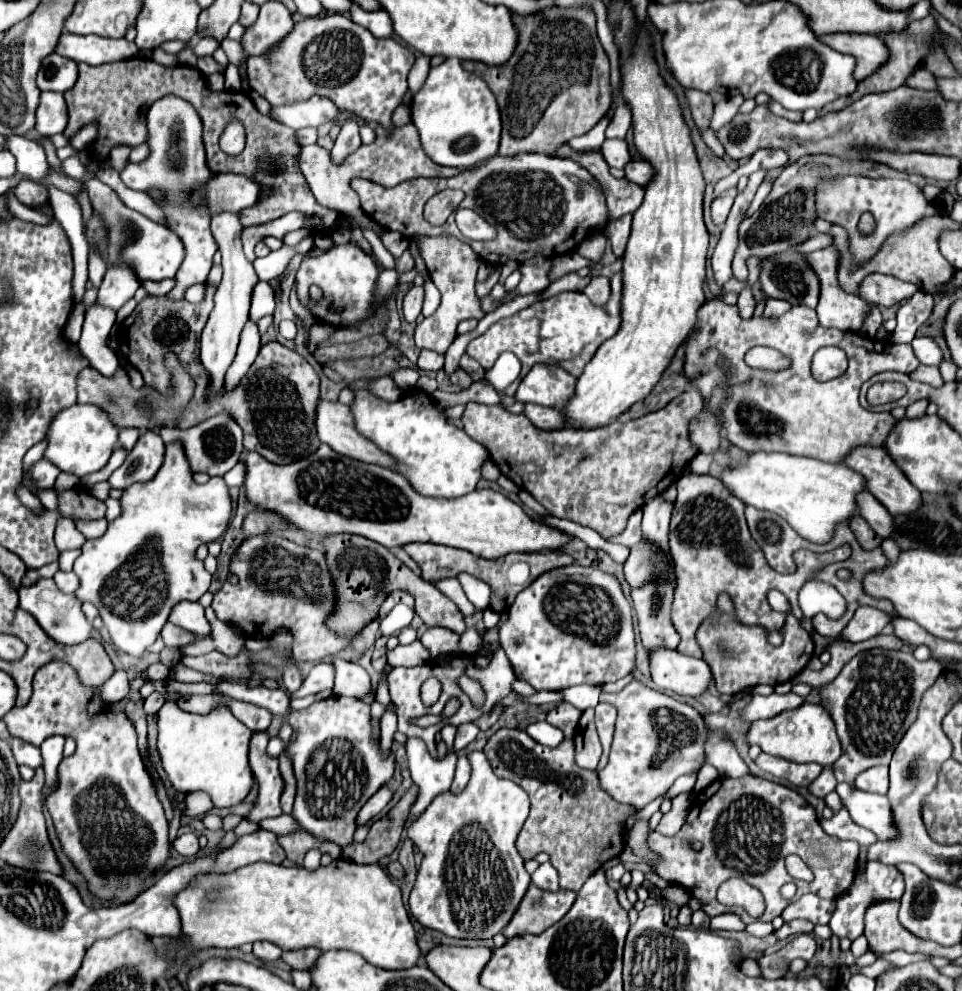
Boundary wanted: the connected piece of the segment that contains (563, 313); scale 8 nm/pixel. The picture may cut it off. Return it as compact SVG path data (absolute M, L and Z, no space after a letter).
M614 274L612 276L612 298L608 300L606 306L594 306L584 292L560 292L544 302L534 302L532 306L516 312L510 318L502 318L496 324L492 324L482 336L478 336L476 340L472 340L466 348L466 352L476 358L484 370L490 370L494 366L494 362L498 360L498 356L502 352L512 352L518 356L518 360L522 362L522 372L526 374L534 364L558 364L564 370L568 370L572 376L580 376L584 366L592 360L594 352L598 350L598 346L602 342L606 342L608 338L612 338L618 330L620 330L620 308L622 308L622 274Z

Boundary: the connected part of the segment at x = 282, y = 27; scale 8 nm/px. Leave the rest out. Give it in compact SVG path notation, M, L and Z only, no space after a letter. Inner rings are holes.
M264 2L260 14L240 38L242 50L248 56L268 56L286 34L294 28L294 20L282 2Z

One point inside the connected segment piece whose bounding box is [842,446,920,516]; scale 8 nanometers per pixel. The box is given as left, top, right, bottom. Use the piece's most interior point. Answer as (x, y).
(884, 481)

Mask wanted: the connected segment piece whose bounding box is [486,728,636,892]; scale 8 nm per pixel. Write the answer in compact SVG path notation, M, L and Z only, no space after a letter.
M502 728L488 740L486 758L496 776L508 778L528 792L532 804L530 816L518 834L516 848L524 860L548 852L550 862L558 870L560 888L578 892L600 864L622 852L622 828L636 810L610 798L610 794L598 786L598 774L594 770L576 766L572 740L564 740L558 748L548 748L534 742L522 730Z

